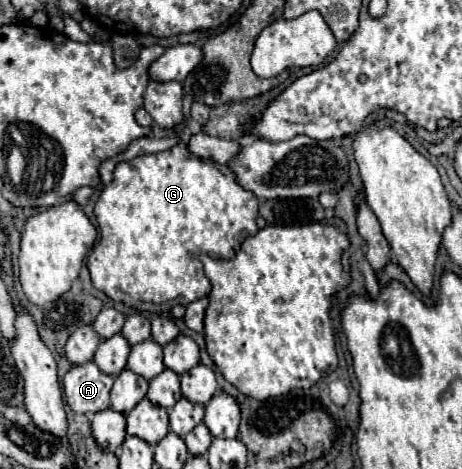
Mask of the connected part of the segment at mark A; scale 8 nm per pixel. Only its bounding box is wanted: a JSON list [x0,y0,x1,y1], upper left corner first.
[63,362,113,414]

